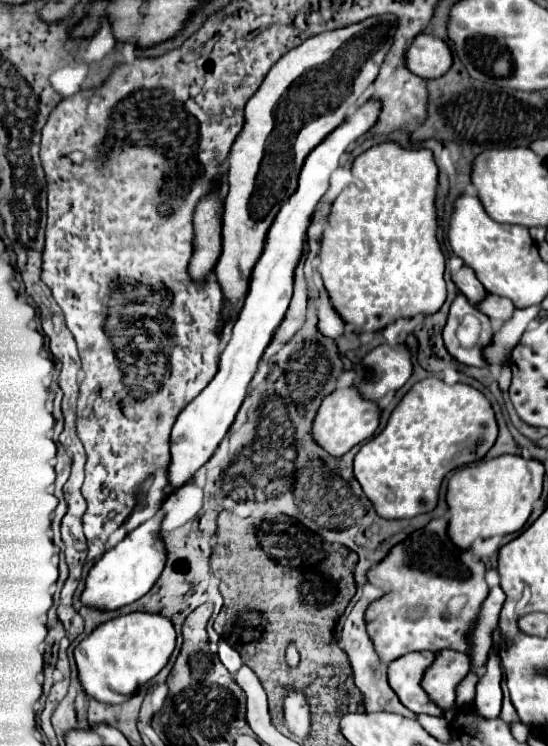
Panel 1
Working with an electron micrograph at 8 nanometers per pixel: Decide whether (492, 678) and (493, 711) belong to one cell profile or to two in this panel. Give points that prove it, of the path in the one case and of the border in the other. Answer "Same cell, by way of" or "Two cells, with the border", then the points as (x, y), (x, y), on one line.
Same cell, by way of (493, 695)

